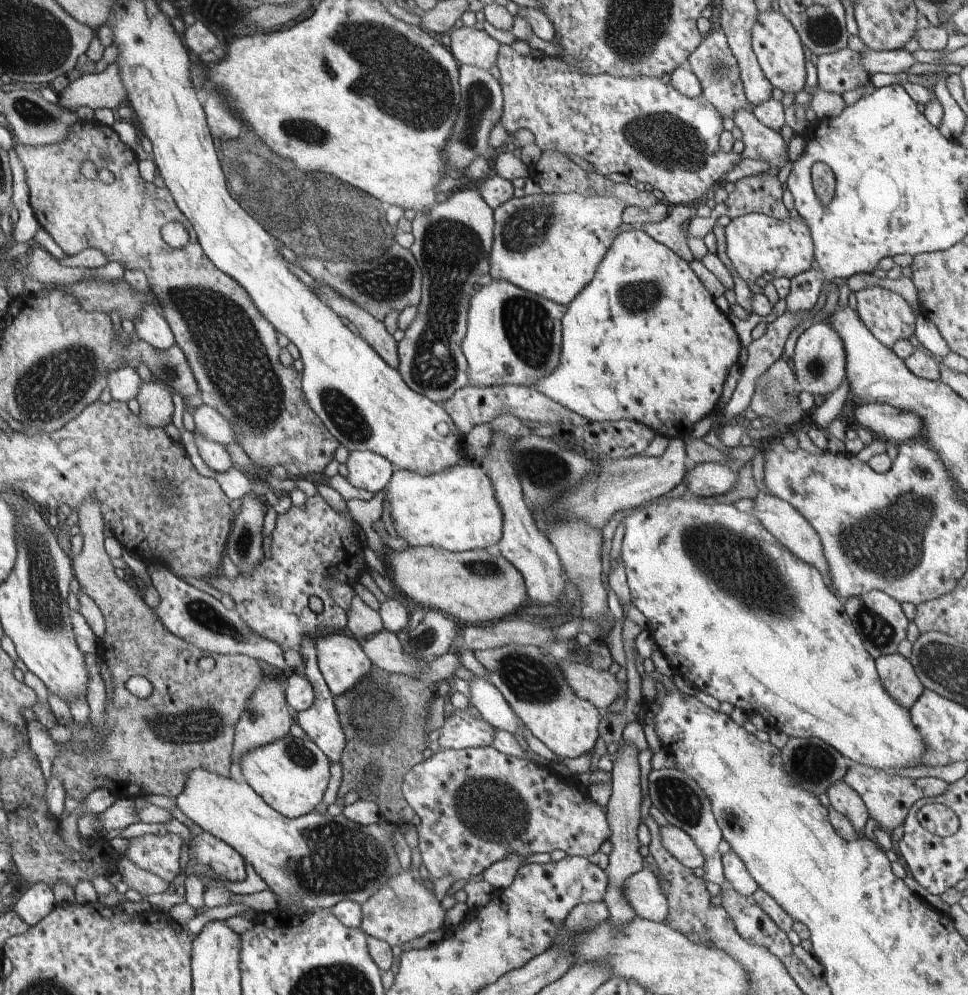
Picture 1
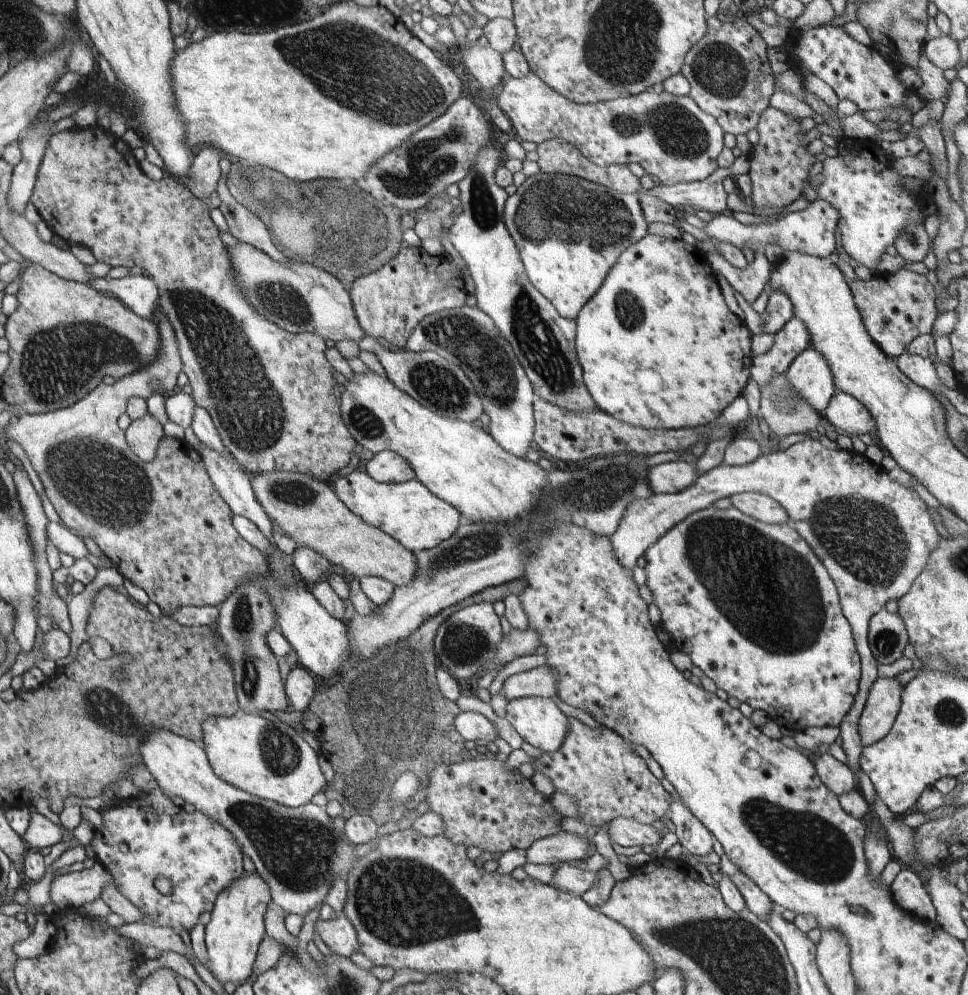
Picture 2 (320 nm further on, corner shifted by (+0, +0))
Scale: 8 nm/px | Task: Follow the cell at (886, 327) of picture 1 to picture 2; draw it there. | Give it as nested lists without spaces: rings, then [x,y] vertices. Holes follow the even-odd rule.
[[[904,267],[896,273],[876,274],[870,280],[850,280],[847,282],[854,296],[856,308],[864,320],[868,334],[884,354],[900,357],[907,351],[910,342],[918,336],[931,334],[934,322],[939,316],[935,305],[935,288],[924,274],[916,274]]]

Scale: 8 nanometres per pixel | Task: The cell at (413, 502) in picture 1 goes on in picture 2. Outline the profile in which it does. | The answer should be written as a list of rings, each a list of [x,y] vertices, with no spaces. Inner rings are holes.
[[[361,467],[348,475],[334,479],[330,485],[336,491],[337,498],[353,514],[396,538],[410,552],[417,553],[438,547],[448,538],[452,538],[452,534],[457,533],[458,526],[464,521],[456,507],[438,498],[418,479],[399,484],[380,483],[370,478]]]

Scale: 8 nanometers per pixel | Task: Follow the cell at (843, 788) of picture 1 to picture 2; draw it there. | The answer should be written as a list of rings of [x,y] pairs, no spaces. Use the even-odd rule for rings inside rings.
[[[815,752],[814,767],[820,781],[834,796],[840,798],[842,794],[858,788],[854,773],[846,764],[838,762],[829,752]]]

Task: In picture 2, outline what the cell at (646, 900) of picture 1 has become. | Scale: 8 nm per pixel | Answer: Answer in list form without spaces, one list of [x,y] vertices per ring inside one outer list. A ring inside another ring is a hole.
[[[561,863],[554,870],[551,884],[559,890],[581,896],[596,884],[596,880],[598,880],[598,872]]]

